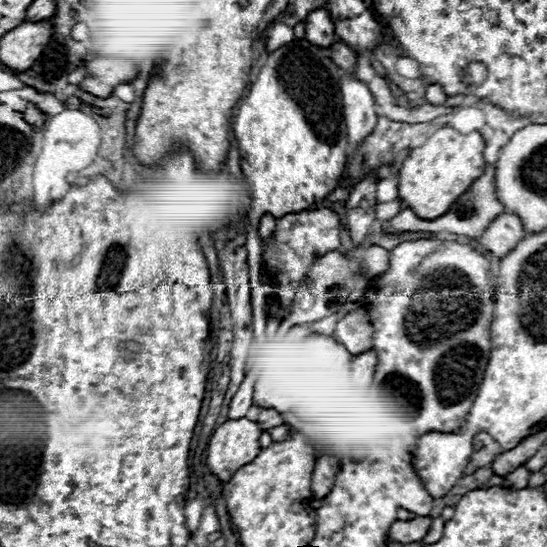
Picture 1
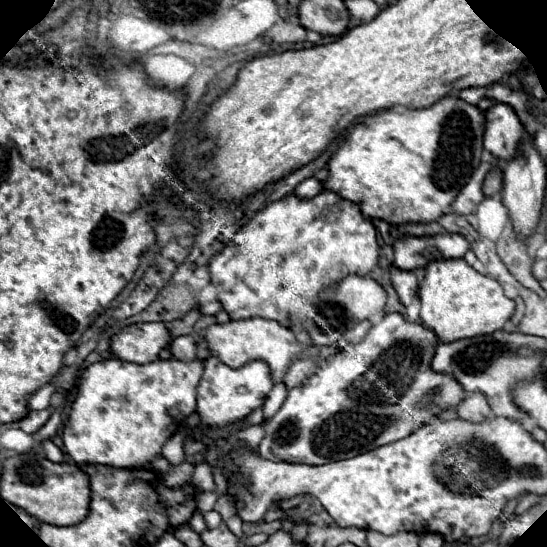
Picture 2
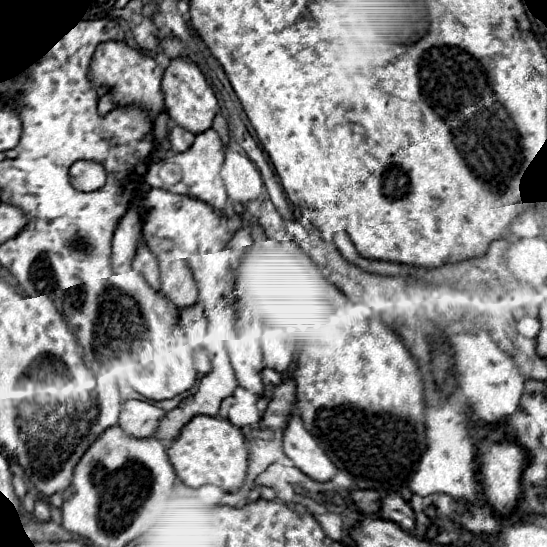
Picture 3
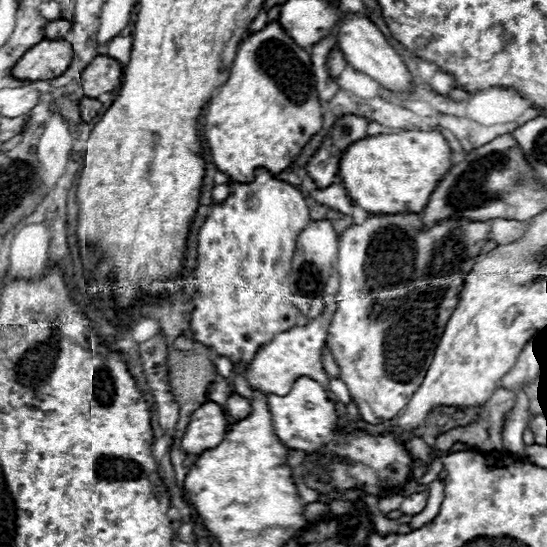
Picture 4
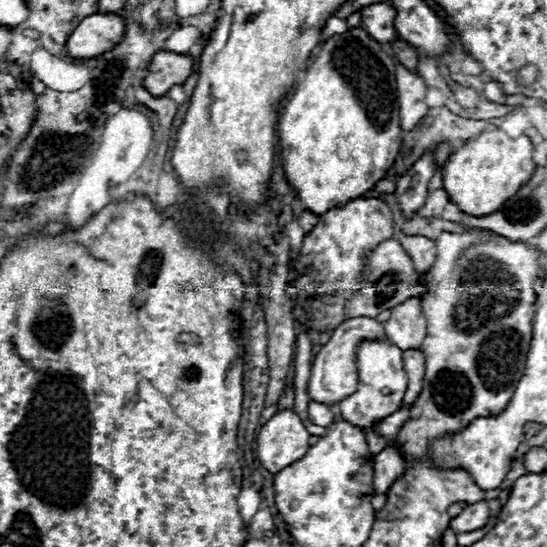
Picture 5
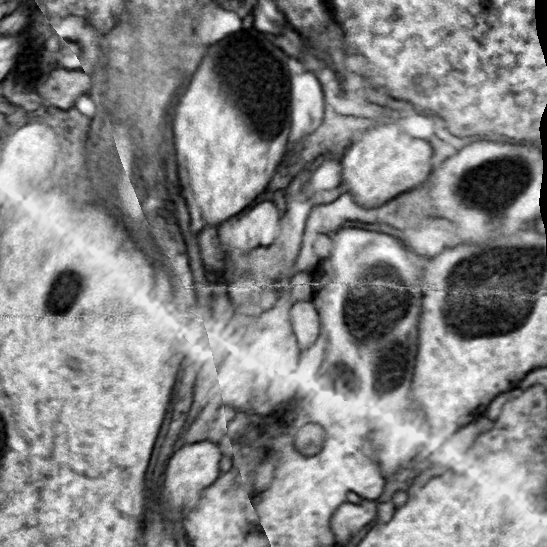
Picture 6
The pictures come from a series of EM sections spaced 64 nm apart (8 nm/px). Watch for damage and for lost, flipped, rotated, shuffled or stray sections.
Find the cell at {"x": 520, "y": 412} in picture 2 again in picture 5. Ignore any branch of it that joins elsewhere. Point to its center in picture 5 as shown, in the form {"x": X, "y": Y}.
{"x": 526, "y": 214}

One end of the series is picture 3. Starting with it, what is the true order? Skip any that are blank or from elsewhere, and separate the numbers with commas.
3, 6, 1, 5, 2, 4

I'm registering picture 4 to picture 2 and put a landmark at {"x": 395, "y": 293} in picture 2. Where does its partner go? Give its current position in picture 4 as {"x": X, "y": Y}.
{"x": 335, "y": 213}

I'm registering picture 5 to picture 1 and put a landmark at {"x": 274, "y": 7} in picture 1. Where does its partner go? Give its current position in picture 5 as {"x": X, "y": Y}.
{"x": 324, "y": 0}

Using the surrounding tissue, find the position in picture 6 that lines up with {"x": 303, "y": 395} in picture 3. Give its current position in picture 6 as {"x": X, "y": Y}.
{"x": 270, "y": 165}

